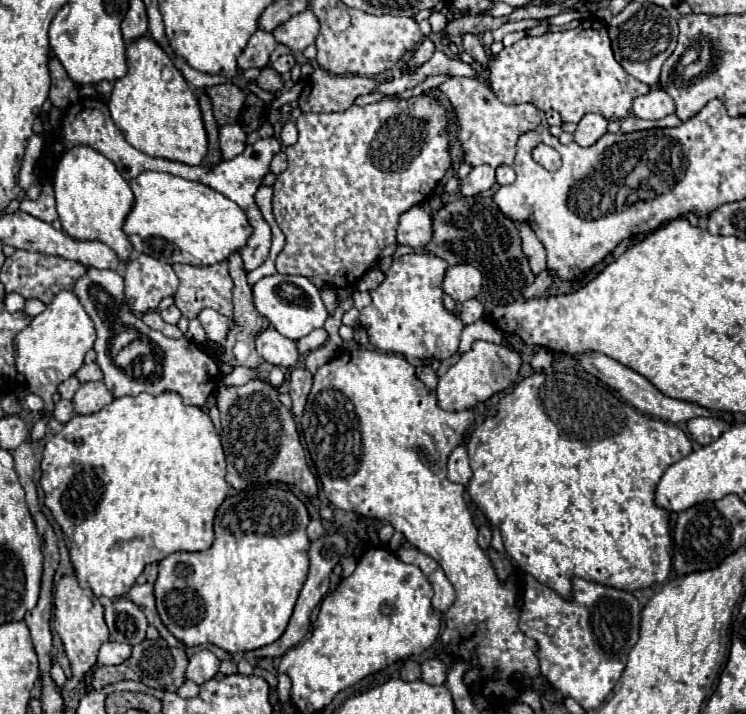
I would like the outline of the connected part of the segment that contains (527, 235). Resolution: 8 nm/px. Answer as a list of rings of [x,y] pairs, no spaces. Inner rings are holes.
[[[519,223],[519,235],[521,235],[523,253],[529,259],[533,275],[537,277],[541,271],[545,271],[545,249],[527,223]]]

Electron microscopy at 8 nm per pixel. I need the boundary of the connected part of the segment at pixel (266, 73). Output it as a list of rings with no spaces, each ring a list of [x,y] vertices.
[[[263,67],[255,83],[257,83],[263,91],[269,91],[269,93],[279,93],[279,91],[283,89],[281,75],[279,75],[273,67]]]

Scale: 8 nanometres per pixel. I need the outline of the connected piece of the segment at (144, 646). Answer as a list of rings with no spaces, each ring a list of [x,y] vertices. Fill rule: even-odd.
[[[155,639],[155,641],[141,641],[139,645],[133,647],[133,655],[123,661],[121,665],[115,667],[97,667],[93,673],[93,689],[103,689],[109,683],[119,683],[125,679],[141,681],[153,689],[163,689],[163,691],[177,691],[181,683],[185,681],[185,667],[187,667],[187,655],[183,649],[171,649],[165,639]]]

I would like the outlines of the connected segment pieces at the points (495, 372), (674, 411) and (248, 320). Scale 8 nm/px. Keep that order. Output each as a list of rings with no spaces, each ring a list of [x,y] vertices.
[[[475,341],[471,349],[465,355],[461,355],[461,359],[439,379],[437,403],[445,411],[463,411],[475,407],[477,403],[485,403],[489,397],[505,391],[515,383],[519,367],[521,367],[521,355],[511,347],[489,341]]]
[[[583,351],[583,353],[573,355],[573,359],[575,359],[587,373],[591,373],[593,377],[597,377],[599,381],[603,381],[603,383],[609,385],[611,389],[619,391],[619,395],[621,395],[627,403],[631,403],[635,409],[639,409],[639,411],[643,411],[643,413],[647,413],[647,415],[653,415],[653,417],[657,417],[657,419],[671,421],[671,423],[681,423],[681,421],[689,421],[691,417],[699,417],[699,415],[703,415],[703,417],[715,415],[715,413],[707,411],[707,409],[703,409],[703,407],[699,407],[699,405],[693,405],[693,403],[687,403],[687,401],[677,401],[677,399],[671,399],[671,397],[663,395],[663,393],[661,393],[657,387],[653,387],[643,375],[635,373],[633,369],[621,365],[619,361],[615,361],[615,359],[611,359],[611,357],[603,355],[603,353],[597,353],[597,351]]]
[[[239,251],[231,253],[227,261],[229,261],[229,273],[235,283],[233,287],[235,319],[225,341],[225,351],[231,349],[239,365],[255,369],[261,363],[261,357],[255,351],[255,333],[259,329],[269,327],[269,321],[253,305],[253,291],[251,285],[247,283],[247,271],[243,269],[241,253]]]

